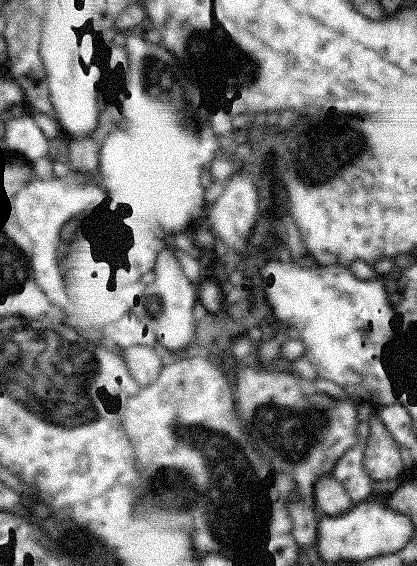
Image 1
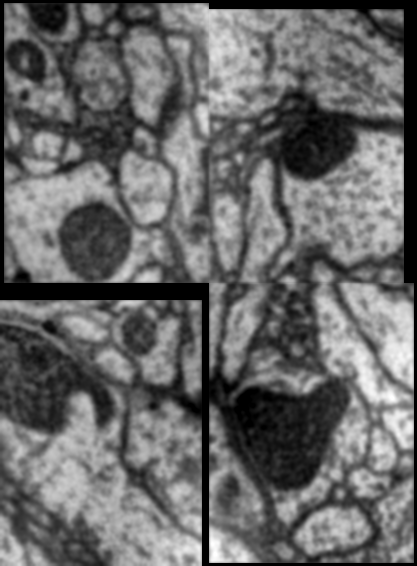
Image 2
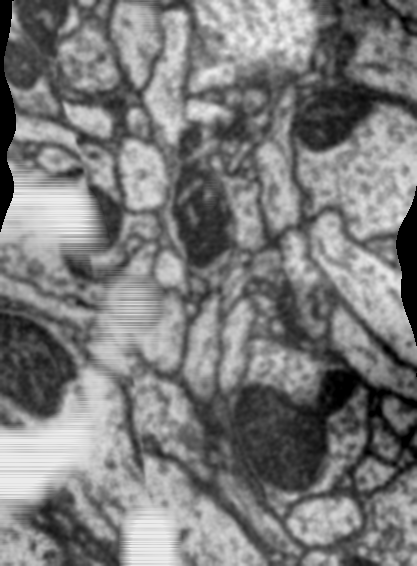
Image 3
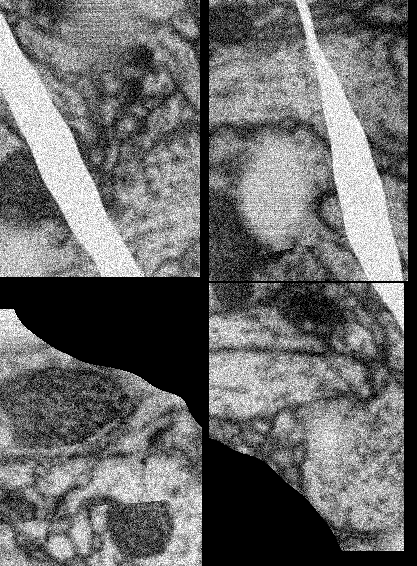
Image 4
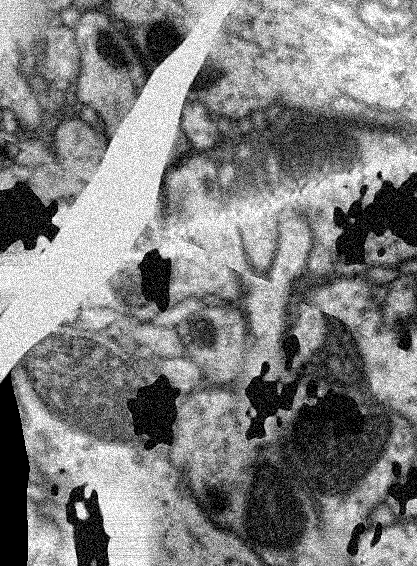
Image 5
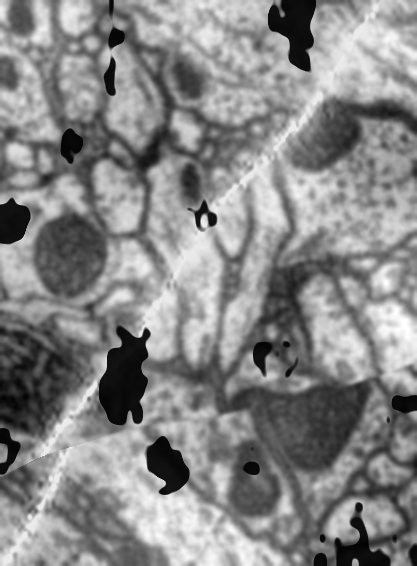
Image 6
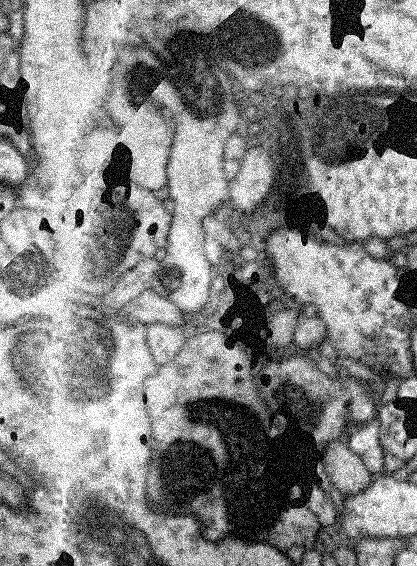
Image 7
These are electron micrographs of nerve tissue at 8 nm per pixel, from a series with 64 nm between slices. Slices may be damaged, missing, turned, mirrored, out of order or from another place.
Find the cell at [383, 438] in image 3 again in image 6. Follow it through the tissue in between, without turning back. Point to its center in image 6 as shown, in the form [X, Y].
[405, 447]

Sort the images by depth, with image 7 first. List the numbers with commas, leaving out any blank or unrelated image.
7, 1, 5, 6, 2, 4, 3

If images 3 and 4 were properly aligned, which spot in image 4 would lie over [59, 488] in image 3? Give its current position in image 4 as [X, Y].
[355, 41]

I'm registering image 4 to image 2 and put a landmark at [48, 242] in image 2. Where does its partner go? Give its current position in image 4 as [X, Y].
[131, 494]

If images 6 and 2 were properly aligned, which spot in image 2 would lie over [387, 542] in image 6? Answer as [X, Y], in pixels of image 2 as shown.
[363, 552]

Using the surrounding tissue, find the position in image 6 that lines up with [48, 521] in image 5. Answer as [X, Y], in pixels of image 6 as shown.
[19, 514]

